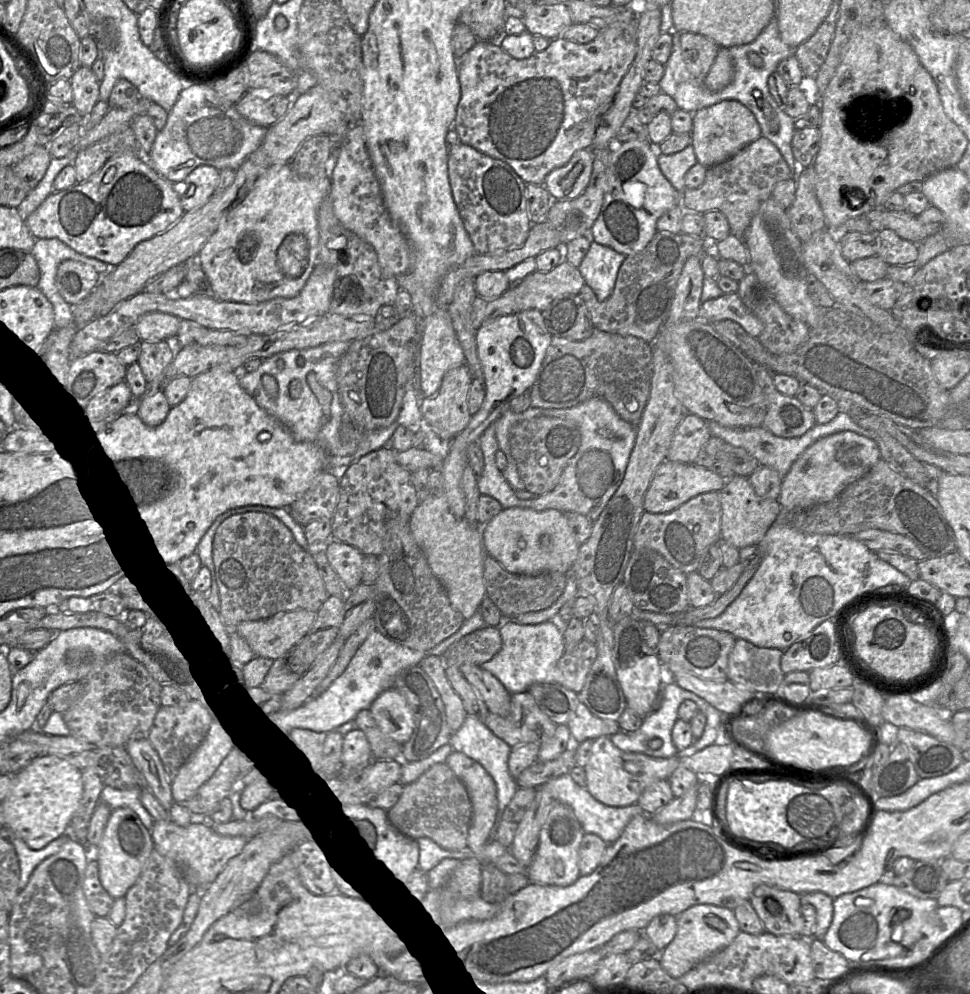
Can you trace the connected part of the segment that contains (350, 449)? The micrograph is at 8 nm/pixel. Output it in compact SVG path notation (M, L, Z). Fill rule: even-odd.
M343 341L328 342L312 348L300 350L292 349L285 352L277 353L269 358L262 360L260 367L255 372L243 373L239 375L239 383L241 387L244 389L244 391L254 399L256 404L262 410L264 410L270 416L276 418L289 430L289 432L292 434L293 438L296 441L314 443L322 449L326 457L325 470L323 471L341 472L362 456L372 451L383 448L390 442L390 439L398 426L404 426L414 433L414 447L428 449L427 433L425 432L425 429L423 429L423 416L421 413L420 400L417 395L417 392L420 393L419 346L415 351L414 388L410 388L408 391L406 391L405 396L403 398L402 408L396 421L384 429L377 430L366 435L361 440L356 450L354 449L355 445L352 441L346 441L345 439L343 439L341 434L343 408L338 394L337 367L340 358L348 350L349 343L350 342ZM265 375L272 376L278 384L278 395L276 398L270 397L263 387L262 378ZM294 380L299 381L301 385L301 394L298 398L295 399L290 397L289 392L290 384Z

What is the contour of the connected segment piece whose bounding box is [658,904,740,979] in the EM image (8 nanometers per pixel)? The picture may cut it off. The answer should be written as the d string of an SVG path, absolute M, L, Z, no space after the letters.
M710 904L694 905L676 917L677 932L673 940L658 955L664 971L679 978L707 957L727 947L739 934L739 924L733 910Z

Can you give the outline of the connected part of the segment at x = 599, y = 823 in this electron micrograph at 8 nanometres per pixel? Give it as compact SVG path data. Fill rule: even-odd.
M563 774L544 784L549 790L554 802L559 802L569 806L585 834L594 834L600 837L607 845L614 843L622 834L630 820L638 815L644 814L637 804L625 807L610 807L597 801L589 791L580 787L568 774Z

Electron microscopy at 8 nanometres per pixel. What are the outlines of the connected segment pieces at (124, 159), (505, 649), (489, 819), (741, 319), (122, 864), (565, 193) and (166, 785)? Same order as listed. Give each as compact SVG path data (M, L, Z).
M121 152L111 157L99 172L91 176L87 181L76 183L72 187L62 190L53 191L46 200L25 220L25 224L35 239L52 239L57 238L76 252L100 260L110 266L118 266L131 251L142 241L148 240L174 225L183 215L185 211L181 205L181 198L173 188L173 184L162 177L149 163L148 157L142 157L133 152Z
M504 620L499 632L502 639L501 649L481 667L497 678L511 695L527 692L533 684L555 683L555 669L565 652L561 625L557 621L520 625Z
M453 751L445 764L465 785L472 805L472 818L467 848L480 854L489 841L489 834L498 810L497 789L485 768L461 752Z
M737 293L722 294L716 299L703 302L700 306L700 318L709 323L734 321L754 338L763 331L761 321L748 310Z
M121 807L111 810L97 846L97 862L100 882L113 899L126 895L129 888L137 881L153 849L150 830L132 809Z
M593 150L576 151L569 162L552 170L545 178L543 186L553 201L572 200L586 189L593 167Z
M149 739L130 740L125 748L142 774L145 786L169 812L174 803L172 783L167 779L163 763Z

